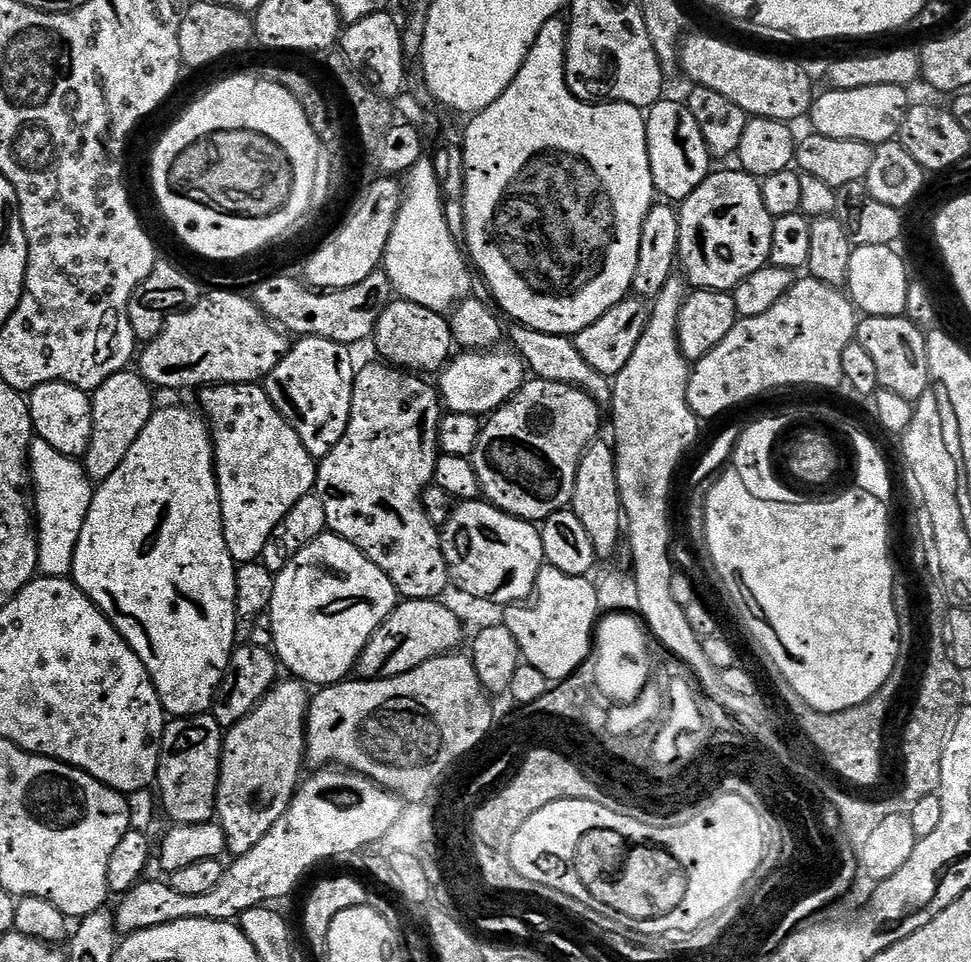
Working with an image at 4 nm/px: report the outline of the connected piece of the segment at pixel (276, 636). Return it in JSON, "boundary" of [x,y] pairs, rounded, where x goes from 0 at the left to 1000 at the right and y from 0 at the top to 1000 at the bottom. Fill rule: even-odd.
{"boundary":[[[337,551],[283,601],[282,622],[274,637],[280,643],[278,669],[285,687],[317,713],[359,706],[379,665],[410,627],[408,610],[386,584],[369,568]]]}

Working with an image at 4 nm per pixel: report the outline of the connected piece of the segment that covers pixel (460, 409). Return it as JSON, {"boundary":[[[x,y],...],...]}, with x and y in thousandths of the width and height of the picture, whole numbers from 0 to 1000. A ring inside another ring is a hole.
{"boundary":[[[499,364],[496,366],[475,365],[467,369],[452,388],[451,406],[456,423],[461,428],[502,433],[516,424],[525,413],[542,398],[540,375],[530,365]]]}

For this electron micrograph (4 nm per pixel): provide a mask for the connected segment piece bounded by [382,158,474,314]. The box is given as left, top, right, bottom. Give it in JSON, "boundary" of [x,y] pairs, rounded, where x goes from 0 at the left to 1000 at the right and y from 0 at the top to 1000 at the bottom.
{"boundary":[[[433,165],[418,180],[412,217],[406,239],[402,239],[402,252],[395,261],[393,283],[400,288],[403,302],[411,311],[421,312],[451,325],[464,325],[468,317],[486,302],[488,287],[475,255],[460,234],[456,204],[444,165]]]}

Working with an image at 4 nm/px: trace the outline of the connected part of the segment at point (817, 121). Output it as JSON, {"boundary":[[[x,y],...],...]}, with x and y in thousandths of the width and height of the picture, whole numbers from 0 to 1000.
{"boundary":[[[888,89],[884,94],[857,91],[836,105],[835,136],[851,143],[880,143],[899,152],[924,144],[929,123],[935,117],[935,96],[925,89]]]}

